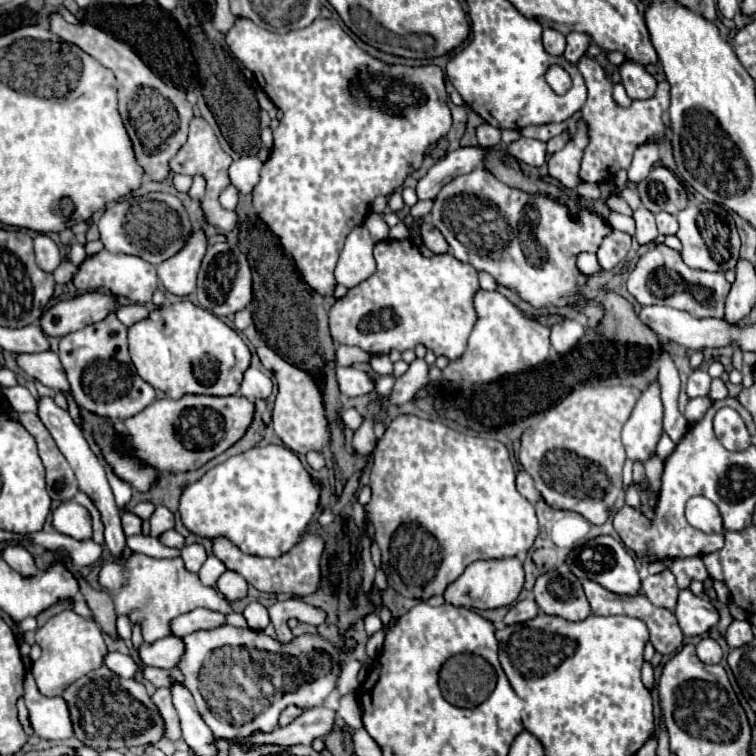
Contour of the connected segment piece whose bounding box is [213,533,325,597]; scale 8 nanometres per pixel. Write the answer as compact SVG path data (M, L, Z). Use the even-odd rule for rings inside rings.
M305 533L301 537L301 541L285 555L277 557L277 559L269 559L269 557L255 557L255 555L247 555L241 549L237 549L229 539L225 537L215 537L213 539L213 555L217 559L221 559L225 563L227 569L239 573L249 585L253 585L257 591L263 593L287 593L287 595L311 595L319 589L321 583L321 555L325 549L325 539L321 535L313 535L313 533Z

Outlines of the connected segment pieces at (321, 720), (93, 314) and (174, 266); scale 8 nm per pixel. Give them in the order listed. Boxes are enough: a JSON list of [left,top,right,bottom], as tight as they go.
[[243,707,337,747],[41,293,115,337],[157,231,207,297]]

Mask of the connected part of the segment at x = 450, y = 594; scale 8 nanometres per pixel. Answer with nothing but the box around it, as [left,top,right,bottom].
[443,557,523,609]

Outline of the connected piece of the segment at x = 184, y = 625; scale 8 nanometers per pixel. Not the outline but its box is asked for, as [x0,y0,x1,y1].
[171,609,227,637]

